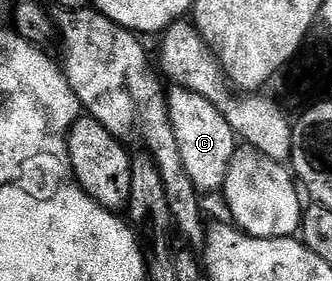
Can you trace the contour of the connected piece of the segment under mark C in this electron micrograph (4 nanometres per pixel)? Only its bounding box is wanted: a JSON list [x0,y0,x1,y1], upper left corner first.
[167,86,235,192]

